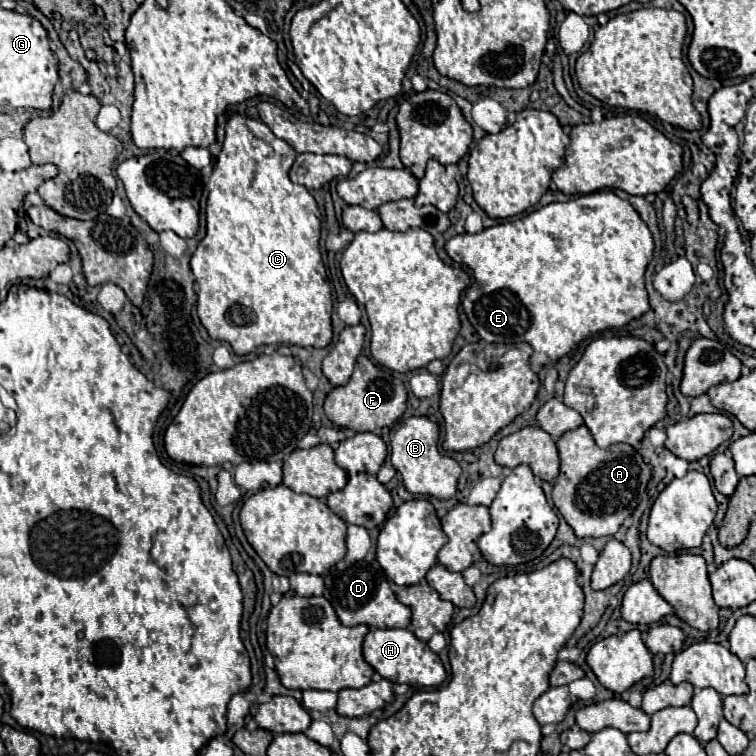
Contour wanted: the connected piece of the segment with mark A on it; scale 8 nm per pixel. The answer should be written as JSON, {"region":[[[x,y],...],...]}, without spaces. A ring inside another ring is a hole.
{"region":[[[579,426],[563,434],[557,440],[557,450],[561,458],[561,472],[553,484],[553,504],[579,540],[613,536],[647,492],[651,466],[643,462],[641,454],[629,444],[615,444],[609,446],[609,450],[599,448],[587,426]]]}

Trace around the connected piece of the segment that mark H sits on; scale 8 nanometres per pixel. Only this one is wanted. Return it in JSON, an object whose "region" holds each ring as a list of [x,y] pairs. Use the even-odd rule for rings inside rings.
{"region":[[[371,630],[363,642],[363,656],[365,660],[379,672],[385,680],[409,686],[439,686],[445,680],[445,668],[435,652],[429,646],[415,638],[409,630]]]}

